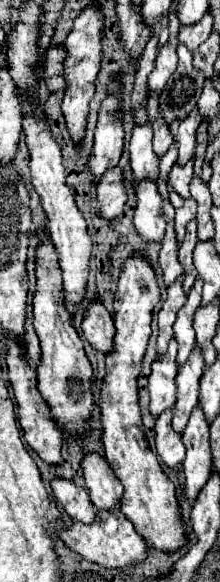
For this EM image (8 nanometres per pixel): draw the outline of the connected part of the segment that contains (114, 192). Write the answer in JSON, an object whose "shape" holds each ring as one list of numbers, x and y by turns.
{"shape":[[112,167,108,169,98,185,96,185,96,191,98,191,98,209,100,209,100,215,104,219,114,219,116,215,122,213,122,207,128,199,126,195,126,189,124,189,124,171,122,167]]}

